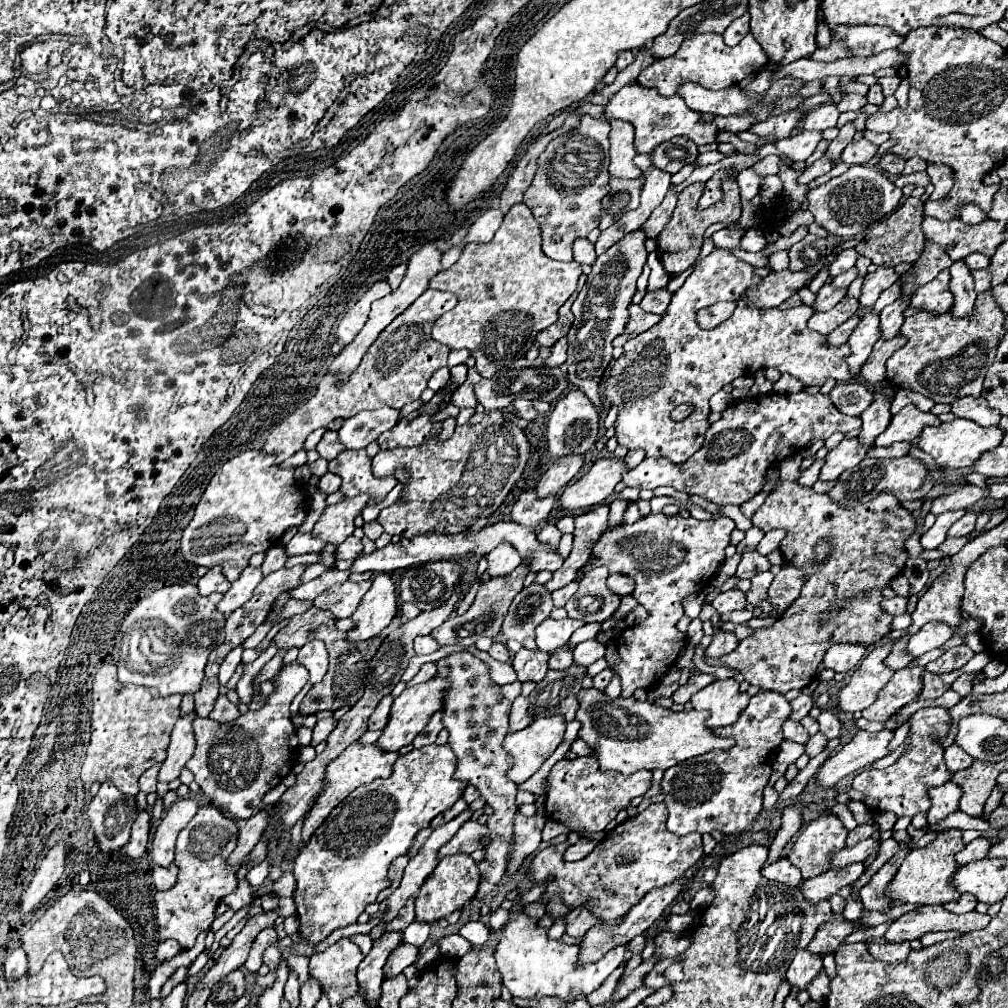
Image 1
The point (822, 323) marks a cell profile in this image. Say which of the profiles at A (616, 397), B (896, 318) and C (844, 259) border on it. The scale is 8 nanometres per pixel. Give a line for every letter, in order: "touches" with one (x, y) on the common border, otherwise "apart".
A: touches (811, 329)
B: apart
C: apart

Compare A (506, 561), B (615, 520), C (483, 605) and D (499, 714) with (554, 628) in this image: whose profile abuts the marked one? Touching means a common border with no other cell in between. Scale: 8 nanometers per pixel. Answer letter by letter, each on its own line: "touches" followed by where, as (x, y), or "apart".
A: apart
B: apart
C: apart
D: apart

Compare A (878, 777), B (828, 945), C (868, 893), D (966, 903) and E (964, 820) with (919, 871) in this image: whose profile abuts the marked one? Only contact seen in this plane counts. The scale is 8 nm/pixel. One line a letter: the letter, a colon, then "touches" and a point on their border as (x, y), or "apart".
A: apart
B: apart
C: touches (889, 885)
D: touches (952, 900)
E: touches (952, 828)

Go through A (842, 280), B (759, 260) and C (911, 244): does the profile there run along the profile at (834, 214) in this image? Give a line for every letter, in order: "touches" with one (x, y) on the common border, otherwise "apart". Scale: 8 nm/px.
A: apart
B: apart
C: touches (879, 221)

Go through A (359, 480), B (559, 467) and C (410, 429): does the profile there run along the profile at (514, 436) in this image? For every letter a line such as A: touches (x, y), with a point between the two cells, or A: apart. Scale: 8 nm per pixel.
A: touches (376, 475)
B: apart
C: touches (405, 446)

